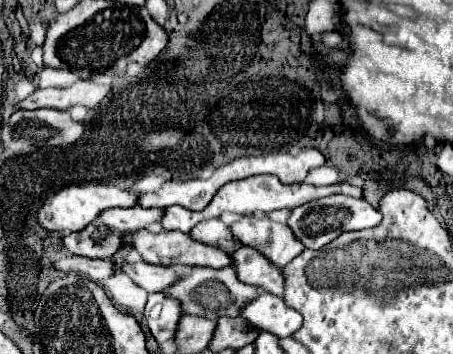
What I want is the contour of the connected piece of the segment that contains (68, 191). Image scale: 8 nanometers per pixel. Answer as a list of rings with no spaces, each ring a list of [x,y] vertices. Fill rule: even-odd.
[[[71,184],[63,190],[57,190],[55,194],[47,196],[45,202],[37,208],[37,224],[41,228],[45,228],[47,232],[79,232],[83,230],[87,224],[95,222],[99,212],[107,210],[107,208],[115,208],[115,206],[135,206],[137,204],[137,192],[129,192],[129,190],[121,190],[117,186],[109,186],[109,184]]]

